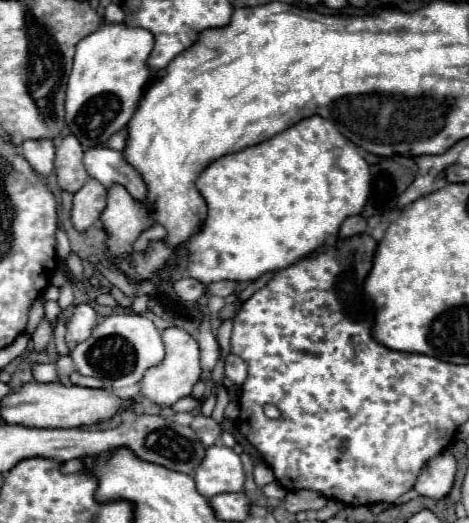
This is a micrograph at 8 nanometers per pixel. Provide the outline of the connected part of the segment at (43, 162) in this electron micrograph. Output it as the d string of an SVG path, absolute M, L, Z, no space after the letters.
M48 138L24 140L22 142L22 156L42 176L48 176L54 172L54 144Z

